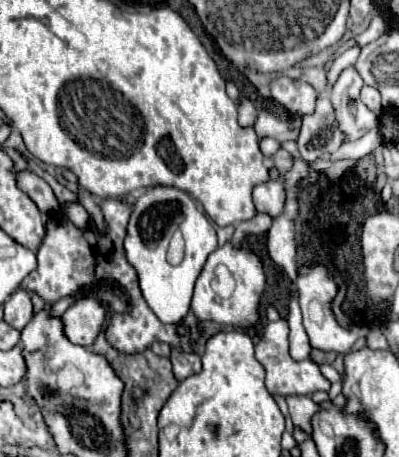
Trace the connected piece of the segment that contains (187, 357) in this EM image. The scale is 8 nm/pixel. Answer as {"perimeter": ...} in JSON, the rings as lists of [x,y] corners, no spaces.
{"perimeter":[[[172,350],[172,356],[170,356],[170,362],[174,366],[174,376],[176,380],[184,380],[192,374],[198,374],[202,370],[202,364],[200,364],[200,356],[194,354],[194,352],[182,352],[182,350]]]}

